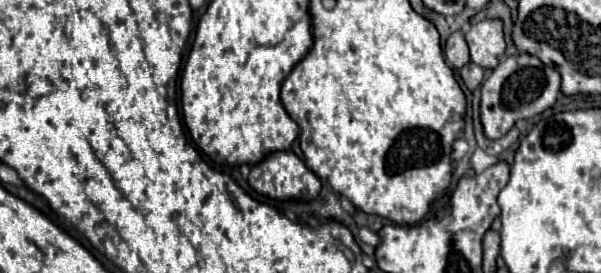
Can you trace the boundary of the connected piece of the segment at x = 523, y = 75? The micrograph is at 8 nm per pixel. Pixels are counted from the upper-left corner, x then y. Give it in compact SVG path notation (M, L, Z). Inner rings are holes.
M514 54L504 58L490 74L490 78L482 84L482 102L480 102L480 118L484 126L484 134L490 140L502 138L518 120L532 118L546 108L550 108L560 92L560 74L554 66L542 64L532 54Z

